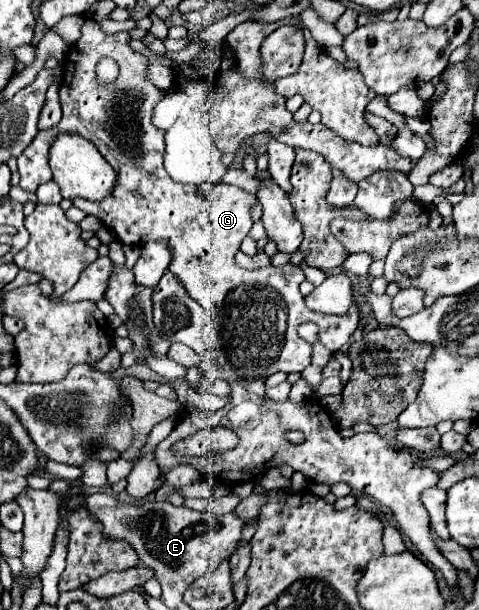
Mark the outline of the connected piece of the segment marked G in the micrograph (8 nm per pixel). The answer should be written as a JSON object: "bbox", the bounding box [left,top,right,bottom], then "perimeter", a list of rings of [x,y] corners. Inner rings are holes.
{"bbox":[18,19,458,587],"perimeter":[[[86,19],[86,23],[84,23],[84,27],[82,27],[82,37],[80,37],[80,39],[78,39],[78,43],[76,43],[76,45],[74,45],[74,47],[72,47],[72,49],[70,49],[70,51],[68,51],[68,55],[66,55],[66,59],[64,59],[64,75],[62,75],[62,85],[60,85],[60,105],[62,105],[62,111],[64,111],[64,115],[62,115],[62,121],[60,121],[60,123],[58,123],[58,125],[56,125],[56,127],[54,127],[54,129],[50,129],[50,131],[46,131],[46,133],[38,133],[38,135],[36,135],[36,139],[34,139],[34,141],[32,141],[32,143],[30,143],[30,145],[28,145],[28,149],[26,149],[26,151],[24,151],[24,153],[22,153],[22,155],[20,155],[20,157],[18,157],[18,173],[20,173],[20,187],[22,187],[22,189],[24,189],[24,191],[30,191],[30,193],[34,193],[34,191],[36,191],[36,187],[38,187],[38,185],[40,185],[40,183],[48,183],[48,181],[52,181],[52,171],[50,171],[50,167],[49,167],[49,148],[50,145],[52,145],[52,137],[56,137],[56,133],[78,133],[78,135],[82,135],[82,137],[84,137],[84,139],[88,139],[88,141],[92,141],[92,143],[94,143],[94,145],[96,145],[96,147],[106,147],[106,159],[108,159],[108,163],[110,163],[110,165],[112,165],[112,167],[114,167],[114,169],[116,169],[116,171],[118,171],[118,173],[120,173],[120,195],[110,195],[110,197],[108,197],[108,199],[104,199],[102,201],[87,201],[85,199],[82,198],[76,198],[74,200],[72,200],[73,205],[75,207],[77,207],[78,209],[82,209],[82,211],[84,211],[84,213],[86,213],[86,215],[94,215],[94,217],[98,217],[98,219],[100,219],[100,221],[102,221],[102,223],[104,223],[104,227],[108,227],[108,229],[112,229],[112,233],[114,233],[114,235],[116,235],[116,237],[118,237],[118,239],[120,239],[120,241],[122,241],[122,243],[124,243],[124,245],[138,245],[138,243],[140,243],[140,245],[142,245],[142,243],[148,243],[148,241],[164,241],[164,243],[166,243],[166,245],[168,245],[168,249],[172,249],[172,263],[170,263],[170,271],[172,271],[172,273],[174,273],[174,275],[176,275],[176,277],[178,277],[178,279],[180,279],[180,281],[182,281],[182,285],[184,285],[184,287],[186,287],[186,291],[188,291],[188,295],[190,295],[190,297],[196,301],[202,308],[204,308],[204,310],[206,310],[206,312],[208,311],[208,314],[210,314],[210,317],[208,317],[210,319],[210,321],[212,321],[212,324],[209,324],[208,328],[203,328],[202,330],[202,339],[204,341],[204,345],[206,345],[206,351],[204,351],[204,353],[196,353],[196,351],[192,351],[192,349],[190,349],[190,347],[186,347],[186,345],[172,345],[172,349],[170,349],[170,353],[168,353],[168,355],[170,355],[170,359],[172,359],[172,361],[176,361],[176,363],[182,363],[182,365],[186,365],[186,367],[192,367],[192,365],[196,365],[196,367],[200,367],[200,369],[204,369],[204,373],[210,373],[210,375],[216,375],[216,377],[214,377],[214,379],[226,379],[226,381],[228,381],[228,383],[230,383],[230,387],[232,387],[232,393],[234,393],[234,405],[226,405],[226,407],[224,407],[224,409],[220,409],[220,411],[216,411],[216,413],[212,413],[212,415],[210,415],[210,413],[208,413],[208,411],[198,411],[198,409],[193,409],[193,408],[184,408],[182,415],[180,415],[180,419],[178,419],[178,421],[176,421],[176,425],[174,425],[174,429],[172,429],[172,433],[170,433],[170,435],[168,435],[168,443],[166,443],[166,445],[168,445],[168,449],[166,449],[166,455],[170,455],[170,445],[172,445],[172,443],[174,443],[174,441],[178,441],[178,439],[182,439],[182,437],[188,437],[188,435],[192,435],[192,433],[196,433],[196,431],[198,431],[198,429],[208,429],[208,417],[210,417],[210,421],[212,421],[212,427],[218,427],[218,425],[224,425],[224,427],[228,427],[228,429],[232,429],[232,431],[234,431],[234,433],[236,433],[236,435],[238,435],[238,437],[240,437],[240,443],[238,443],[238,445],[236,445],[236,447],[234,447],[234,449],[232,449],[232,451],[228,451],[228,453],[226,453],[226,455],[224,455],[224,457],[216,457],[216,461],[218,461],[218,463],[208,463],[208,467],[198,467],[198,469],[200,469],[200,473],[204,473],[204,475],[208,475],[208,477],[214,477],[214,479],[216,479],[216,481],[220,481],[220,483],[222,483],[222,485],[226,485],[226,487],[228,487],[228,489],[230,489],[230,487],[234,487],[234,485],[244,485],[244,483],[254,483],[254,481],[256,481],[256,479],[258,479],[258,477],[260,477],[260,473],[262,473],[262,471],[266,471],[266,469],[270,469],[270,467],[282,467],[282,465],[290,465],[290,467],[292,467],[292,469],[294,469],[294,471],[302,471],[302,473],[304,473],[304,475],[306,475],[306,477],[310,477],[310,479],[312,479],[312,481],[314,481],[314,483],[322,483],[322,485],[332,485],[332,483],[336,483],[336,481],[344,481],[344,483],[348,483],[348,485],[350,485],[350,487],[352,487],[352,489],[356,489],[356,491],[362,491],[362,493],[364,493],[364,495],[368,495],[368,497],[370,497],[370,499],[374,499],[374,501],[376,501],[376,503],[380,503],[380,505],[384,505],[384,507],[388,507],[388,509],[390,509],[390,511],[392,511],[392,513],[394,513],[394,517],[396,517],[396,521],[398,521],[398,525],[400,525],[400,529],[402,529],[402,533],[404,533],[404,535],[406,535],[406,537],[408,537],[408,539],[410,539],[410,541],[412,541],[412,543],[414,543],[414,545],[416,545],[416,547],[418,547],[418,551],[420,551],[420,553],[422,553],[422,555],[424,555],[424,557],[426,557],[426,559],[428,559],[428,561],[430,561],[430,563],[432,563],[432,565],[434,565],[434,567],[436,567],[436,569],[438,569],[438,571],[440,571],[440,573],[442,573],[442,575],[444,575],[444,579],[446,579],[446,583],[448,583],[448,585],[450,585],[450,587],[456,587],[456,583],[458,583],[458,571],[456,571],[456,569],[454,569],[454,567],[452,567],[452,565],[450,565],[450,561],[448,561],[448,559],[446,559],[446,557],[444,557],[444,555],[442,555],[442,553],[440,553],[440,551],[438,551],[438,549],[436,549],[436,543],[434,543],[434,537],[432,537],[432,533],[430,533],[430,523],[428,523],[428,511],[426,511],[426,509],[424,509],[424,505],[422,505],[422,501],[420,501],[420,493],[422,493],[422,491],[424,491],[424,489],[430,489],[430,487],[436,487],[436,483],[438,483],[438,473],[436,473],[436,471],[432,471],[432,469],[426,469],[426,467],[412,467],[412,465],[414,465],[414,463],[416,463],[416,461],[418,461],[418,459],[422,459],[422,455],[416,455],[416,453],[410,453],[410,451],[400,451],[400,449],[394,449],[394,447],[392,447],[392,445],[388,445],[388,443],[386,443],[386,441],[384,441],[384,439],[382,439],[382,437],[378,437],[378,435],[374,435],[374,433],[356,433],[356,435],[354,435],[354,437],[350,437],[350,439],[342,439],[342,437],[340,437],[340,433],[338,433],[338,429],[336,429],[336,425],[334,425],[334,419],[332,419],[332,415],[330,415],[330,411],[328,411],[328,409],[324,409],[324,407],[322,407],[322,405],[320,405],[319,401],[314,400],[313,398],[309,398],[307,400],[305,400],[302,403],[292,403],[292,401],[286,400],[284,402],[281,403],[274,403],[274,401],[270,401],[270,399],[266,399],[266,397],[264,397],[264,381],[266,381],[266,377],[268,377],[268,375],[272,375],[272,373],[276,373],[276,371],[302,371],[302,369],[304,369],[304,367],[308,367],[308,363],[310,363],[310,353],[312,353],[312,345],[310,345],[310,343],[306,343],[306,341],[304,341],[304,339],[300,339],[300,335],[298,335],[298,327],[300,327],[300,325],[302,325],[302,323],[308,323],[308,321],[314,321],[314,323],[316,323],[316,325],[318,325],[318,327],[320,327],[320,341],[322,341],[322,343],[324,343],[324,345],[326,345],[326,347],[328,347],[328,349],[330,349],[330,351],[332,351],[332,353],[336,353],[336,351],[338,351],[338,349],[342,349],[342,345],[346,345],[346,343],[348,343],[348,339],[350,339],[350,335],[352,335],[352,333],[354,333],[354,331],[356,331],[356,327],[358,327],[358,317],[360,317],[360,307],[358,307],[358,305],[360,305],[360,303],[364,303],[364,297],[359,294],[357,291],[353,291],[354,293],[354,305],[352,305],[352,309],[350,309],[350,311],[348,311],[348,313],[344,313],[344,315],[326,315],[326,314],[322,314],[322,313],[316,313],[316,311],[312,311],[312,309],[308,309],[308,307],[306,307],[306,301],[304,301],[304,297],[302,297],[302,293],[300,293],[300,289],[298,289],[298,285],[300,285],[300,283],[302,283],[302,279],[304,279],[304,275],[302,275],[302,269],[300,269],[300,267],[298,267],[298,265],[292,265],[292,263],[286,263],[286,265],[282,265],[282,267],[274,267],[274,265],[270,264],[265,268],[262,269],[257,269],[257,270],[245,270],[241,267],[236,267],[236,265],[234,265],[234,255],[236,255],[236,251],[238,251],[238,249],[240,249],[240,243],[242,243],[242,239],[244,239],[244,237],[246,237],[246,235],[248,235],[248,229],[250,229],[250,227],[252,227],[252,223],[254,223],[254,221],[252,221],[252,215],[250,215],[250,213],[252,213],[252,209],[254,209],[254,205],[256,205],[256,203],[258,203],[258,199],[256,199],[256,197],[254,197],[254,193],[244,193],[244,189],[240,189],[240,187],[234,187],[234,185],[227,185],[227,184],[217,184],[215,186],[215,189],[213,191],[213,194],[209,194],[208,195],[208,199],[206,199],[206,201],[202,201],[202,199],[198,199],[198,197],[196,197],[196,193],[194,193],[194,187],[190,187],[190,185],[182,185],[182,183],[176,183],[176,181],[174,181],[174,179],[172,179],[172,177],[170,177],[170,175],[168,175],[168,173],[166,173],[166,169],[164,169],[164,165],[162,165],[162,163],[164,163],[164,133],[162,133],[162,131],[158,131],[158,129],[156,129],[156,127],[154,127],[154,125],[152,125],[152,121],[150,121],[150,115],[152,115],[152,107],[154,107],[154,103],[158,103],[158,101],[160,101],[160,99],[162,99],[162,97],[164,97],[164,91],[160,91],[160,89],[158,89],[158,87],[154,87],[154,85],[152,85],[152,83],[150,83],[150,81],[148,81],[148,79],[146,79],[146,75],[144,75],[144,71],[146,71],[146,57],[144,57],[144,55],[140,55],[140,53],[136,53],[136,51],[132,51],[132,49],[130,49],[130,45],[128,45],[128,33],[126,33],[126,31],[120,31],[120,33],[114,33],[114,35],[106,35],[106,33],[102,33],[102,31],[100,31],[100,27],[98,27],[98,23],[96,23],[96,21],[94,21],[94,19]],[[102,57],[114,57],[114,61],[116,61],[116,63],[118,63],[118,67],[120,67],[120,75],[118,75],[116,81],[114,81],[113,83],[110,83],[110,87],[100,87],[100,85],[98,85],[98,83],[96,83],[96,73],[94,73],[94,69],[96,69],[96,63],[98,63],[98,61],[100,61],[100,59],[102,59]],[[110,127],[112,127],[112,129],[120,129],[120,137],[118,137],[118,135],[116,135],[116,133],[114,133],[114,131],[108,131],[108,129],[110,129]],[[292,429],[294,429],[294,431],[300,431],[300,433],[302,433],[302,435],[304,435],[304,441],[302,441],[302,443],[298,443],[298,445],[294,445],[294,443],[290,443],[290,441],[288,441],[288,439],[286,439],[286,431],[292,431]]]}

